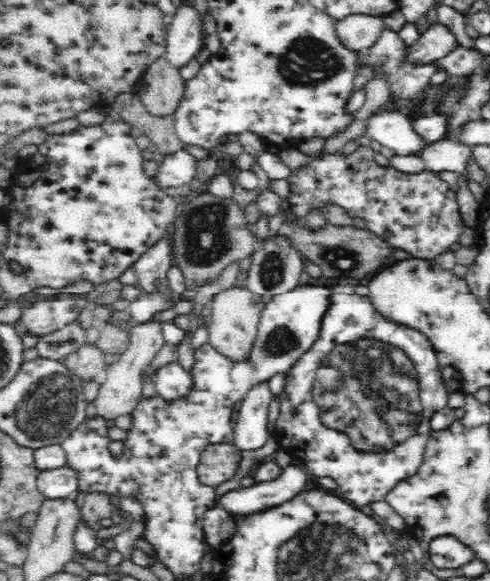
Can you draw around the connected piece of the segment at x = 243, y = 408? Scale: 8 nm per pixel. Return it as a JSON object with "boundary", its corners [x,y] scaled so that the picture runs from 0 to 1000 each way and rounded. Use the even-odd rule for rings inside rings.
{"boundary":[[[537,654],[529,661],[516,661],[482,701],[488,719],[478,730],[473,761],[494,776],[537,769],[555,747],[547,742],[547,706],[557,678],[547,657],[549,654]]]}

